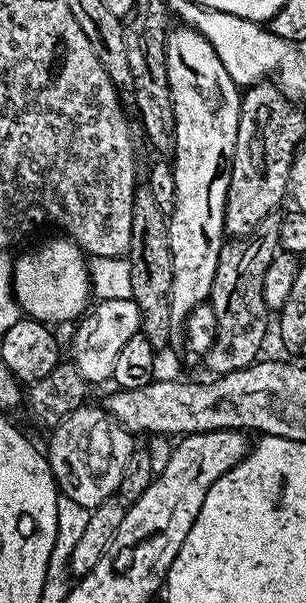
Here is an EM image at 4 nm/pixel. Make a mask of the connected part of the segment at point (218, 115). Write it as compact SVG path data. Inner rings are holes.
M177 25L170 30L165 40L167 53L167 79L171 85L171 101L175 109L175 133L171 166L175 181L173 210L168 212L169 236L171 237L171 321L184 324L189 312L208 300L211 285L215 281L215 269L219 265L221 244L226 242L224 206L227 204L228 181L232 175L233 150L236 134L239 133L242 88L223 69L219 53L211 49L211 41L193 27Z

